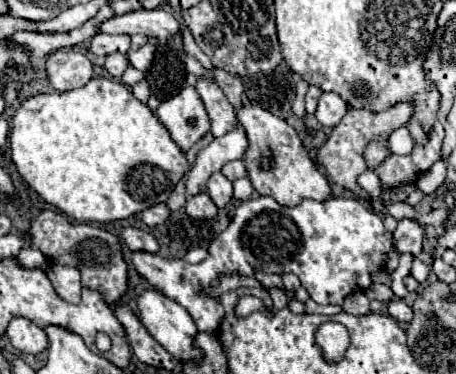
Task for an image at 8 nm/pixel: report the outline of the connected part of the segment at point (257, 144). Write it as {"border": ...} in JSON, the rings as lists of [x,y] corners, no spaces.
{"border":[[[243,104],[237,108],[237,120],[249,138],[249,148],[243,154],[245,170],[253,188],[261,196],[271,196],[281,206],[297,206],[305,198],[327,200],[331,196],[327,176],[317,168],[293,126],[257,104]]]}

